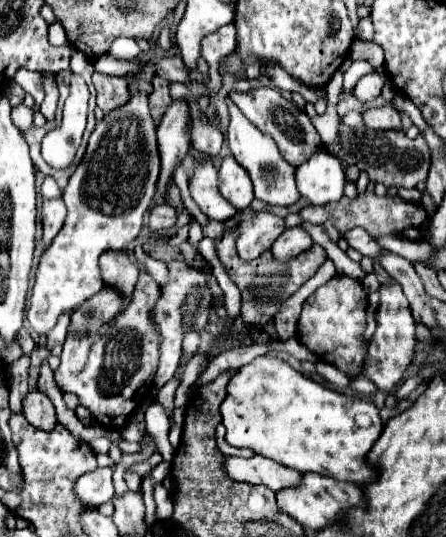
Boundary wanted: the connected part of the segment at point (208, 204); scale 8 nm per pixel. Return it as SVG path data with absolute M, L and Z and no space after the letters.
M200 159L188 181L188 187L192 199L200 211L208 215L208 219L226 221L236 215L236 209L226 199L222 199L218 191L218 171L214 169L212 159Z

